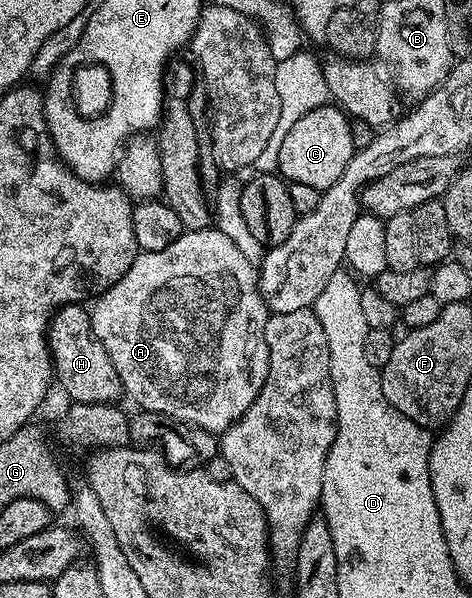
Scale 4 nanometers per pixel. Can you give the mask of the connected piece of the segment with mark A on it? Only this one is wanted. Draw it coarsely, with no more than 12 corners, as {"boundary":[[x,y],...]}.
{"boundary":[[216,226],[137,251],[92,329],[124,396],[224,433],[268,373]]}

